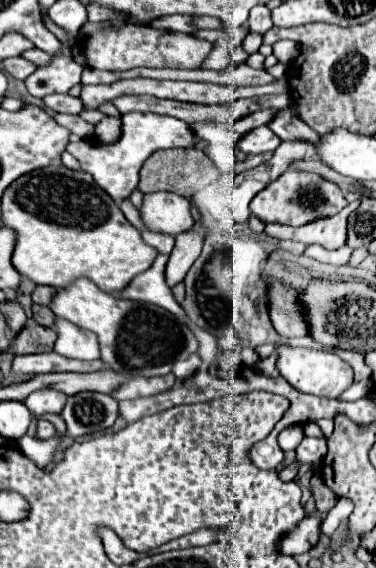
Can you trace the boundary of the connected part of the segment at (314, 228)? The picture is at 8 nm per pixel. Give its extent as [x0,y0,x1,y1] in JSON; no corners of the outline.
[265,202,359,250]

